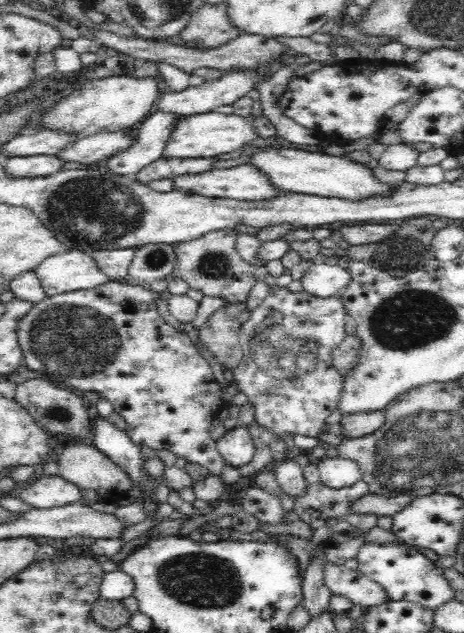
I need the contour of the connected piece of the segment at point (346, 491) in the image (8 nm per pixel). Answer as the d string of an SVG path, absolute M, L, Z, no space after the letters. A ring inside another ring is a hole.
M362 480L343 489L331 489L321 483L307 484L304 493L294 499L292 511L309 524L314 518L343 518L351 513L351 505L368 492L368 484Z

